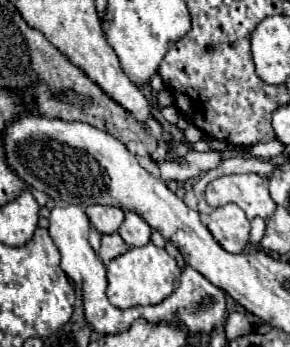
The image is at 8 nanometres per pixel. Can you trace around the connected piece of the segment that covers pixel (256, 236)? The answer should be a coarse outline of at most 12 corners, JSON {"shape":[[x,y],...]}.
{"shape":[[251,221],[250,242],[257,245],[264,236],[265,221]]}

